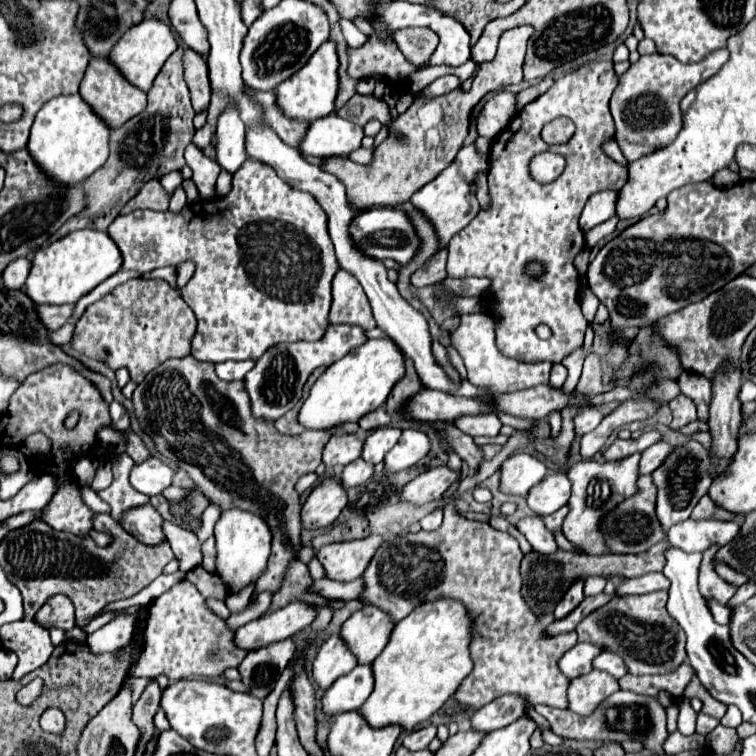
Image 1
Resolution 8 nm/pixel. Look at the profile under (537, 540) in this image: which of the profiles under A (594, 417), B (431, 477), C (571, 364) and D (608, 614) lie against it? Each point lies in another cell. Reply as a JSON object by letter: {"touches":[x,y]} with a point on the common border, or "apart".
{"A":"apart","B":"apart","C":"apart","D":"apart"}

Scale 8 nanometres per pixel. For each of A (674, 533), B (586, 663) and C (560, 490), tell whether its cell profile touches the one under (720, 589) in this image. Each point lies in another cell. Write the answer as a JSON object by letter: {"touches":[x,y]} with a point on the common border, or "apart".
{"A":{"touches":[711,545]},"B":"apart","C":"apart"}

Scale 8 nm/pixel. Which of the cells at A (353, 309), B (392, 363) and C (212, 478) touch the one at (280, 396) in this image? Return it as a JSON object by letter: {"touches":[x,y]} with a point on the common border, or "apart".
{"A":{"touches":[349,324]},"B":{"touches":[348,352]},"C":{"touches":[251,407]}}

